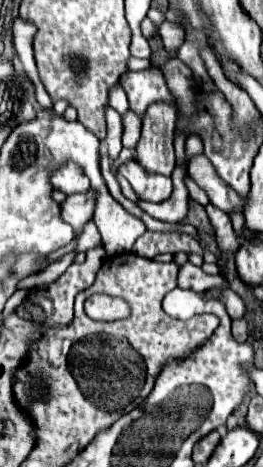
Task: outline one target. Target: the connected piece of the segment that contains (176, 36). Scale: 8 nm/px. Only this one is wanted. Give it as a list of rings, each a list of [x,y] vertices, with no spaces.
[[[162,23],[160,25],[160,39],[164,43],[164,49],[170,53],[176,53],[178,47],[184,43],[184,27],[172,25],[172,23]]]

